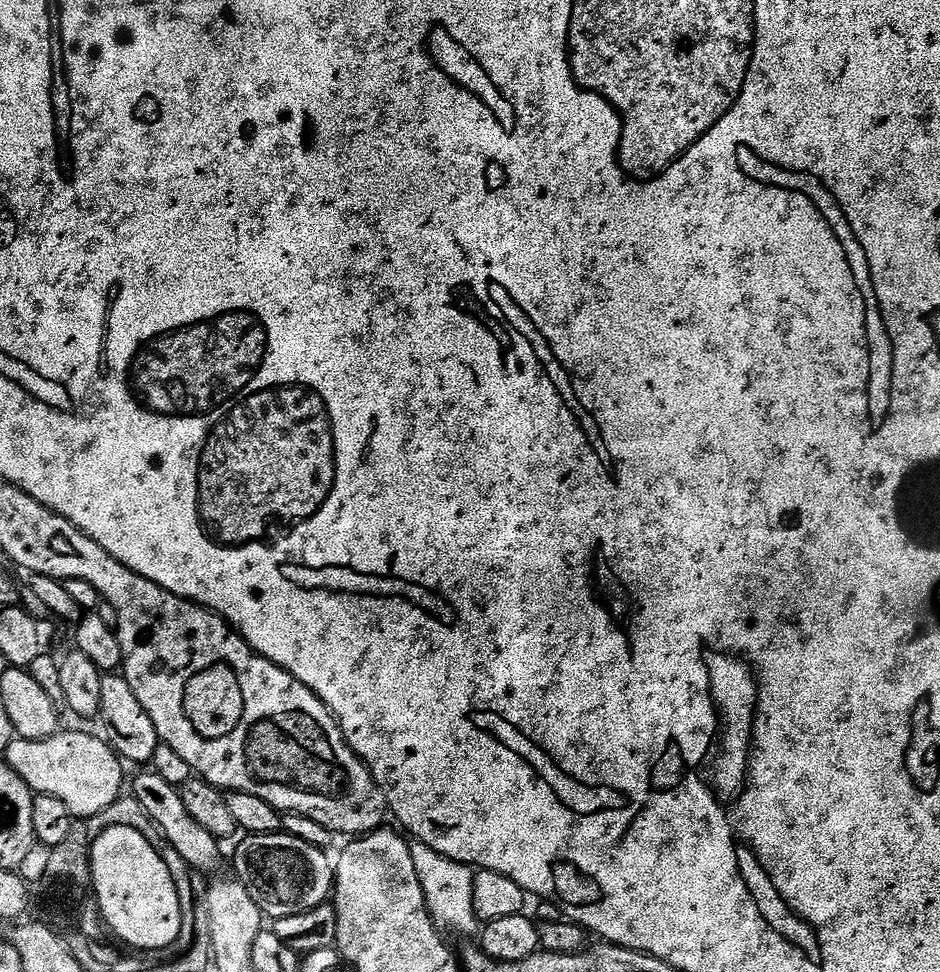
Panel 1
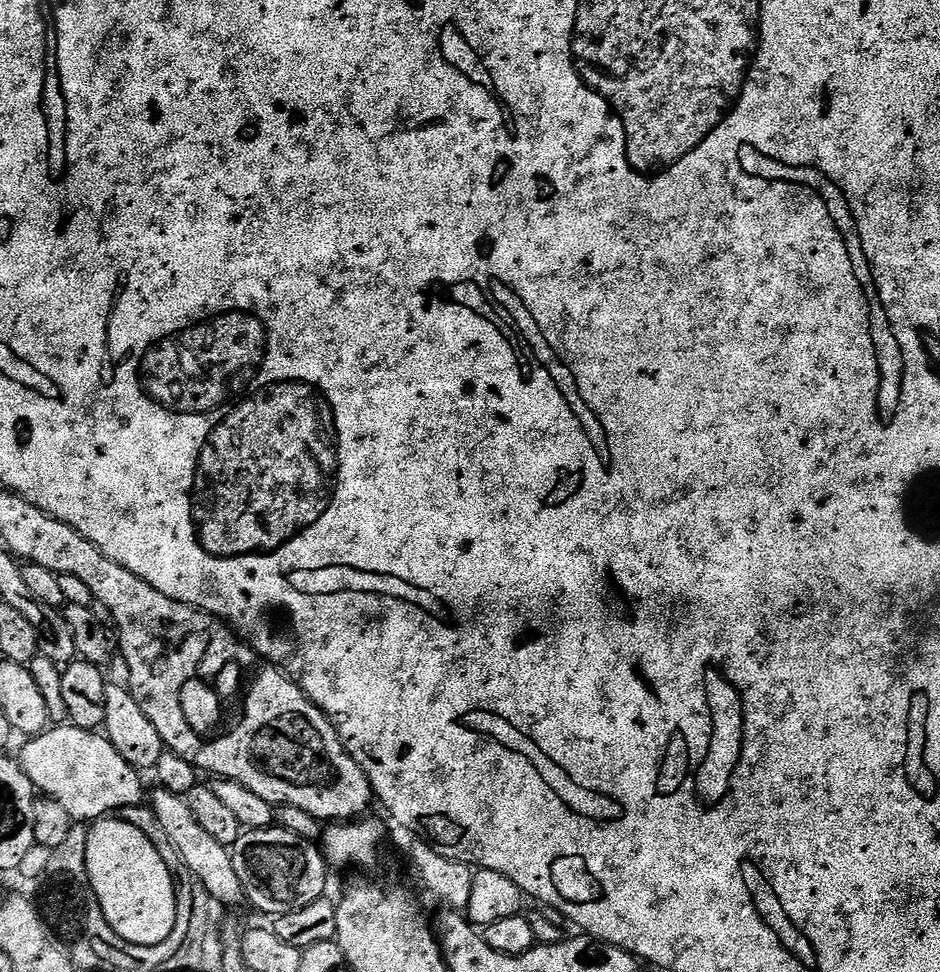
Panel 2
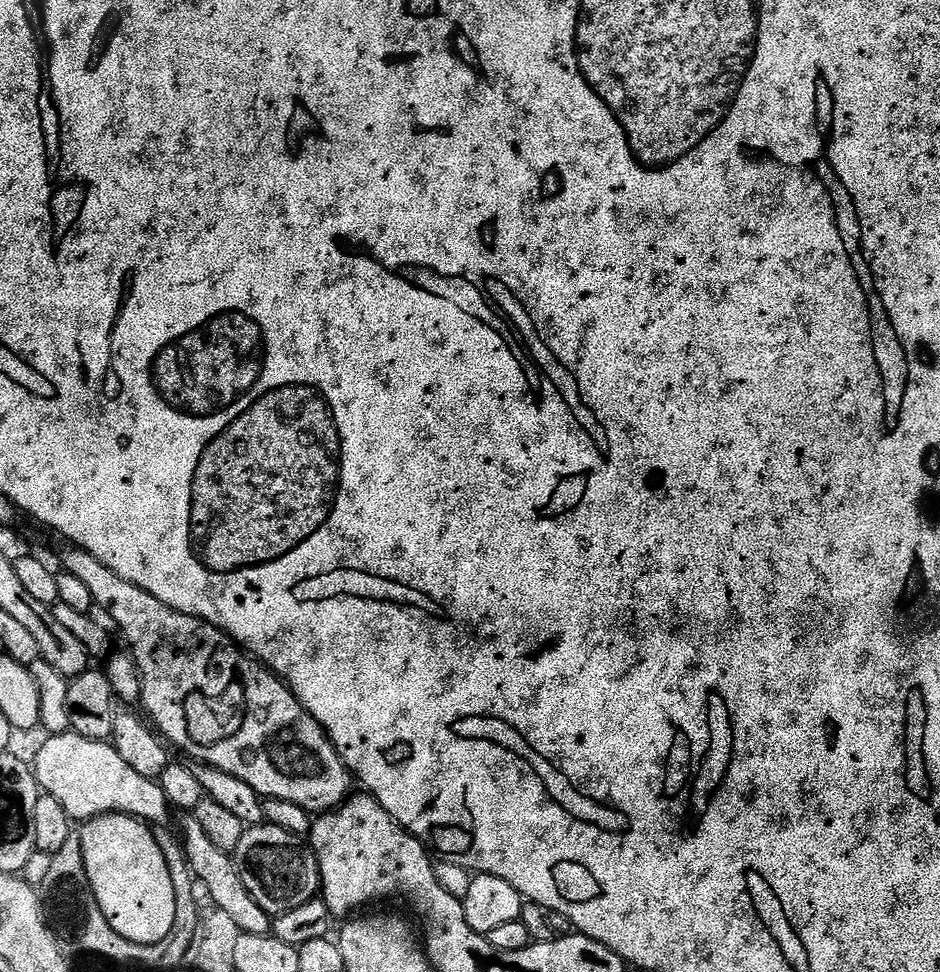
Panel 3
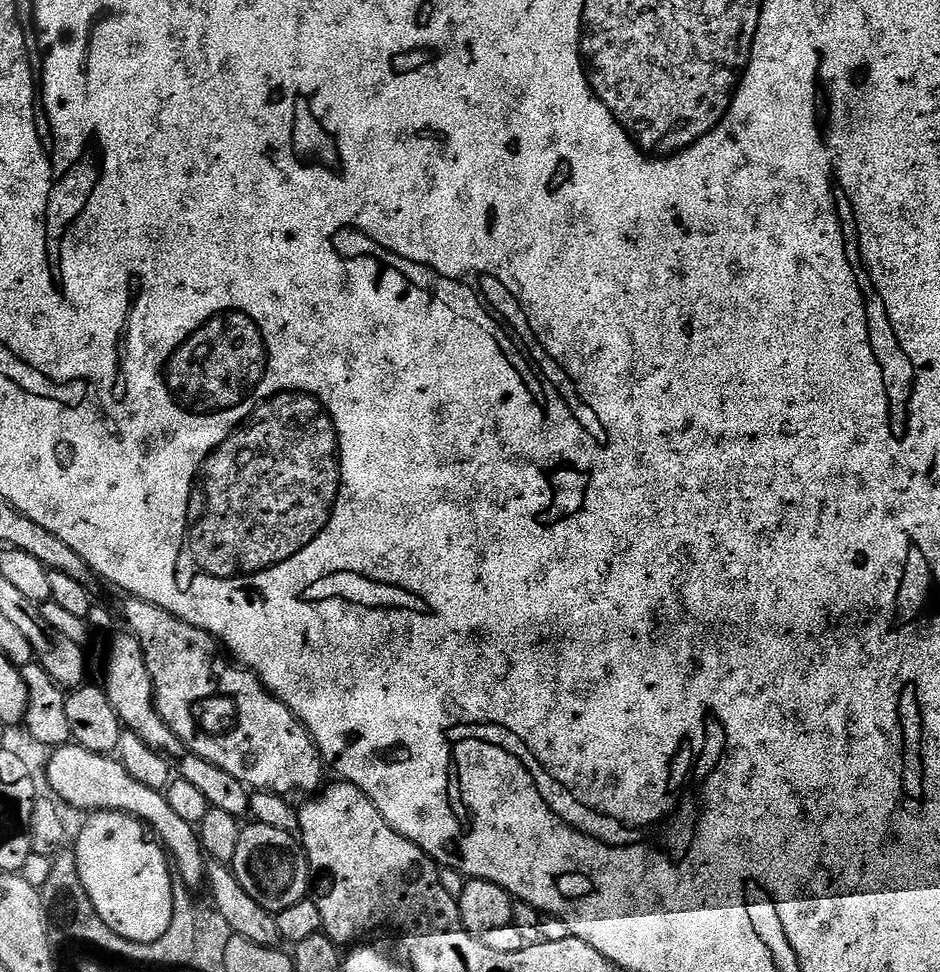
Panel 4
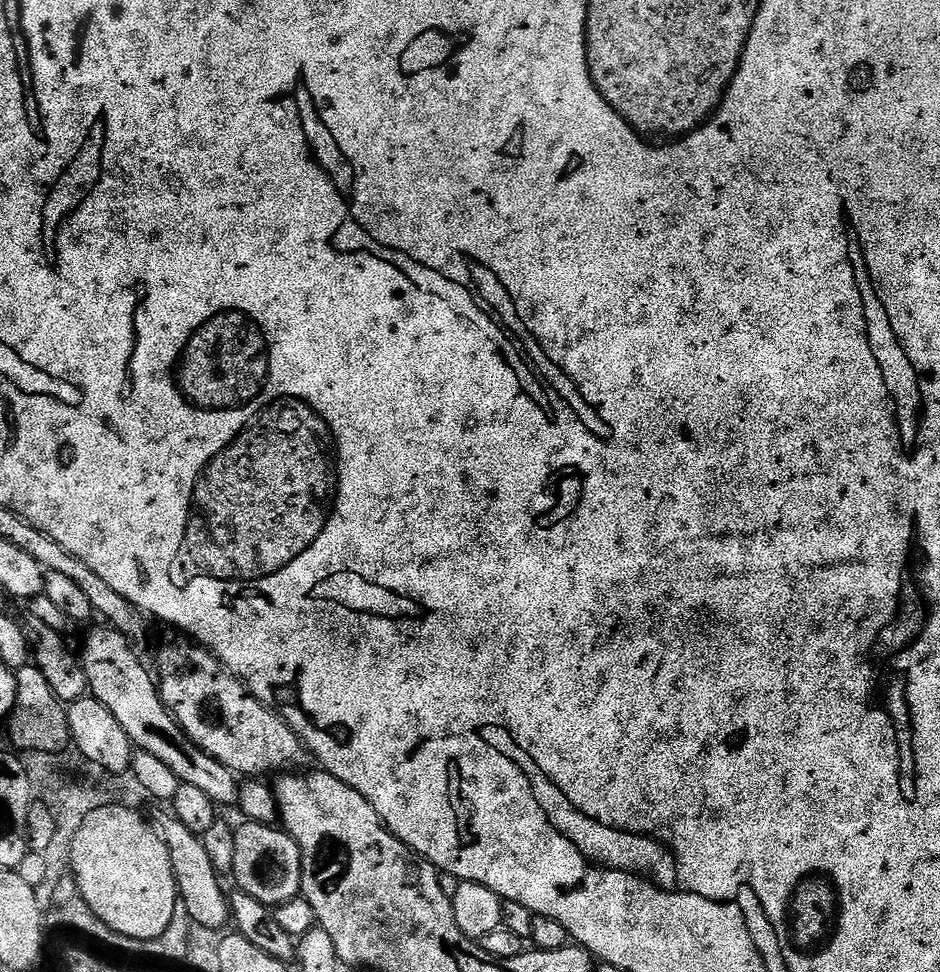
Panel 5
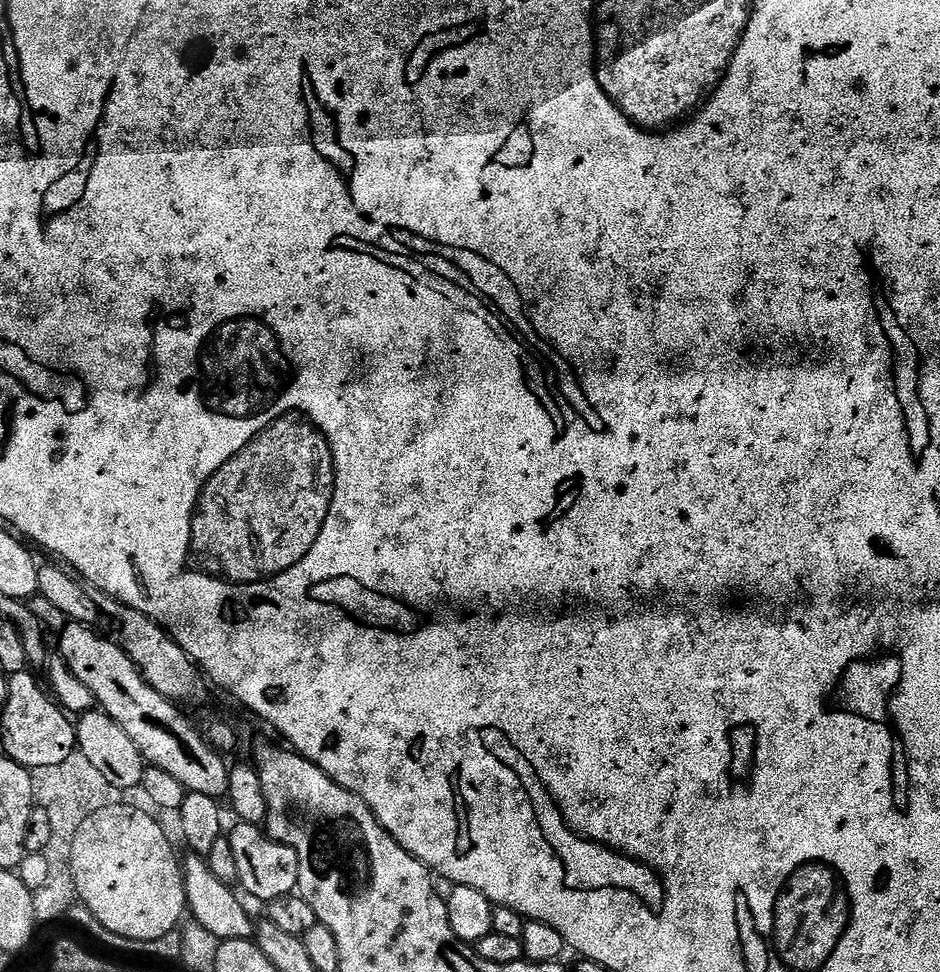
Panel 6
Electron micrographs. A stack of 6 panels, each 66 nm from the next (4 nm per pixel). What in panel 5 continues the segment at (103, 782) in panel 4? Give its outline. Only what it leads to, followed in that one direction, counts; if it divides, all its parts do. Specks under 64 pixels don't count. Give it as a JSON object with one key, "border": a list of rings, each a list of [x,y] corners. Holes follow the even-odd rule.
{"border":[[[167,814],[158,823],[164,844],[170,850],[172,868],[175,871],[175,880],[178,898],[184,901],[193,925],[205,931],[221,931],[231,921],[231,903],[227,893],[223,892],[218,879],[216,867],[210,862],[204,841],[201,837],[190,832],[175,816]]]}

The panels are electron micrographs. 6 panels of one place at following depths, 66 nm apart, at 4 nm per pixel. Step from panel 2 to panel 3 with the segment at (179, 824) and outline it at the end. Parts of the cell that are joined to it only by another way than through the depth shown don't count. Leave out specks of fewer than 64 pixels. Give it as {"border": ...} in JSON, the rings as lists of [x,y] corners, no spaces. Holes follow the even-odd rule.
{"border":[[[188,814],[184,821],[178,827],[178,836],[182,841],[184,852],[188,857],[188,864],[192,868],[192,874],[195,879],[202,885],[206,891],[207,899],[217,904],[221,911],[223,919],[232,923],[236,930],[245,932],[246,934],[262,934],[269,935],[272,930],[273,917],[269,916],[266,910],[262,910],[258,906],[258,902],[254,902],[254,898],[250,898],[250,890],[246,890],[246,886],[242,886],[242,878],[238,878],[236,873],[235,859],[229,853],[218,850],[218,846],[214,846],[214,842],[210,842],[210,838],[206,838],[206,833],[202,831],[202,826],[198,826],[195,815]]]}

